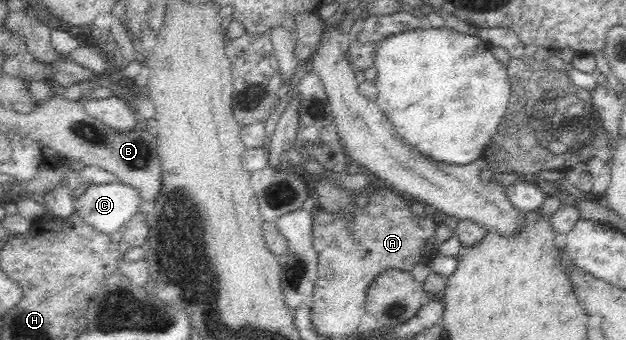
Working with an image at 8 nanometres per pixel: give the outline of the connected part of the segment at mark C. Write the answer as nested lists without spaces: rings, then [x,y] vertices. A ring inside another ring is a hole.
[[[115,181],[81,188],[75,201],[75,212],[88,225],[111,234],[119,231],[143,206],[143,199],[132,186]]]

